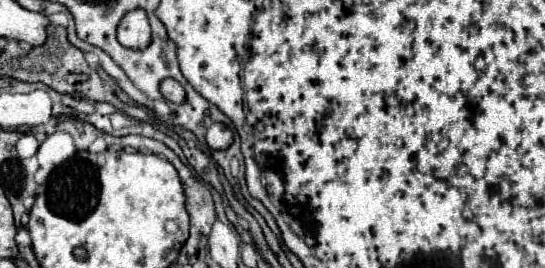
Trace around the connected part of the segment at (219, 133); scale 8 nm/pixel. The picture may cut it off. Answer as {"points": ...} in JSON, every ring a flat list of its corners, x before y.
{"points":[[212,124,206,132,206,142,212,150,224,150,232,144,232,130,226,124]]}

